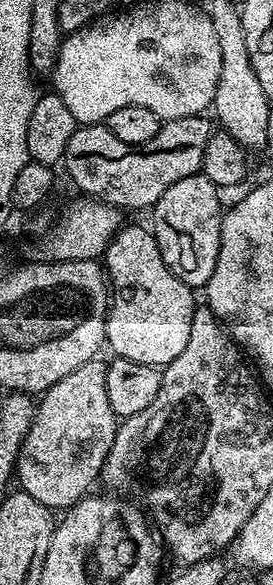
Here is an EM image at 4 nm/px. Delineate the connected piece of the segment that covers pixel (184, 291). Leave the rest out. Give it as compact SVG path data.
M123 225L108 244L104 269L112 287L110 313L106 315L106 346L124 360L165 368L188 344L195 291L182 283L164 264L153 233L142 226Z

